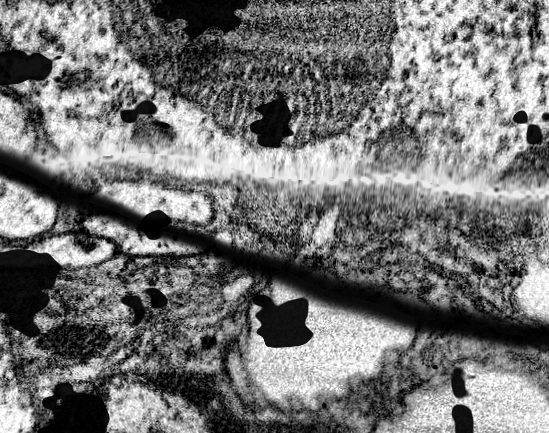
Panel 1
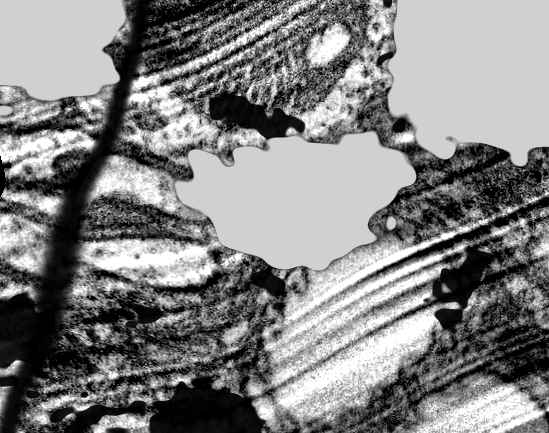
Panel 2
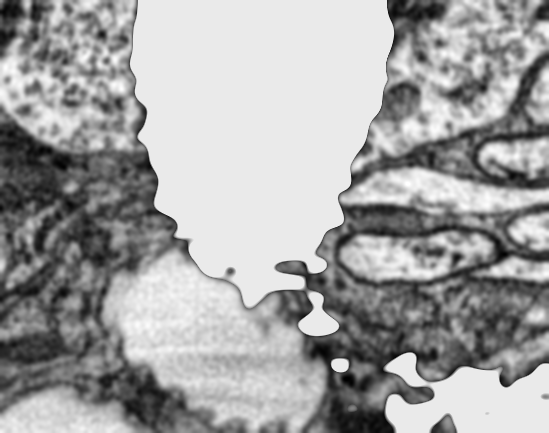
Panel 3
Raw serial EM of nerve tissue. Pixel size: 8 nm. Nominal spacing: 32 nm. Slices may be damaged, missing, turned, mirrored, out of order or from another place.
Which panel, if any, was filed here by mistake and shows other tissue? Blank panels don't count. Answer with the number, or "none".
none

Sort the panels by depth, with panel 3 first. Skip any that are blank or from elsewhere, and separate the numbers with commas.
3, 1, 2

